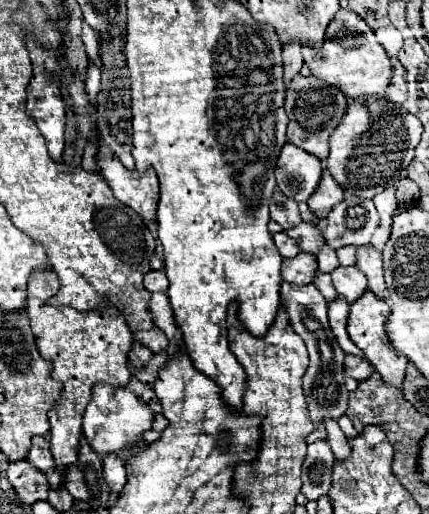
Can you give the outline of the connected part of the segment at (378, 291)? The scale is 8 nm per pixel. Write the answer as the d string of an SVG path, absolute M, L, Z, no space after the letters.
M360 246L356 252L356 266L368 276L368 288L378 296L386 296L386 284L382 276L382 252L372 246Z

